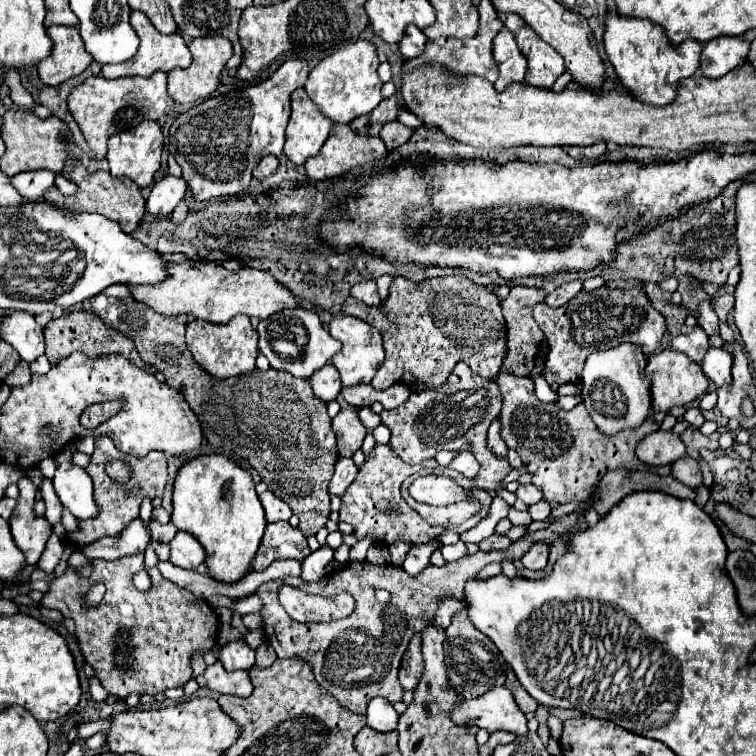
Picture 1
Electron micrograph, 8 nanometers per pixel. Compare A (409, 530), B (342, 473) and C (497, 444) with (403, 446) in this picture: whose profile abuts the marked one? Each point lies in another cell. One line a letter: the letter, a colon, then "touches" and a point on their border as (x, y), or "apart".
A: touches (403, 496)
B: apart
C: touches (486, 439)

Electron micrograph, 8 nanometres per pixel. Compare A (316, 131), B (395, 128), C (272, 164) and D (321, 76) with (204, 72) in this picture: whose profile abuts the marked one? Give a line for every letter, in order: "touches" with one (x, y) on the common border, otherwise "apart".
A: apart
B: apart
C: apart
D: apart

